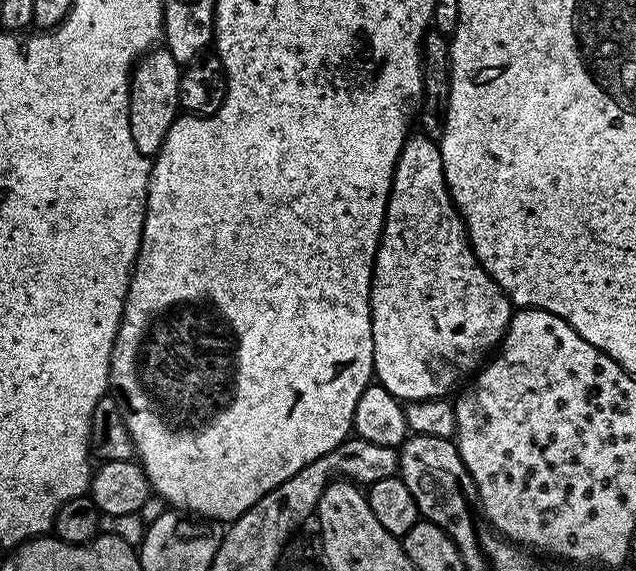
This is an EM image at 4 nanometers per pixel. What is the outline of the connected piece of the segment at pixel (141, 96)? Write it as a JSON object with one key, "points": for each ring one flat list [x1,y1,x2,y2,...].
{"points":[[154,49,142,56,132,68,129,81,129,128,133,138,132,150,141,155,156,156,167,137,173,120,179,114,181,73,183,67,164,49]]}

